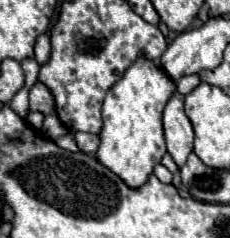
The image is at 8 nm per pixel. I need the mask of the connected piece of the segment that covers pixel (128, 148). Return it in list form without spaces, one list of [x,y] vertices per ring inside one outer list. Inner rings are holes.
[[[139,58],[125,76],[107,92],[103,102],[103,128],[97,160],[115,172],[129,188],[141,188],[161,162],[165,150],[161,114],[175,90],[175,84],[157,68],[157,64]]]

